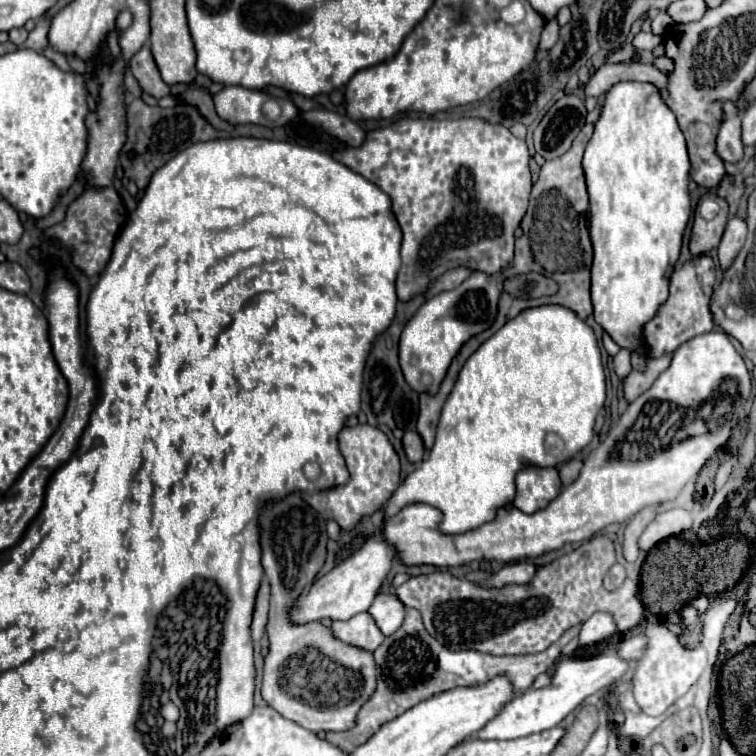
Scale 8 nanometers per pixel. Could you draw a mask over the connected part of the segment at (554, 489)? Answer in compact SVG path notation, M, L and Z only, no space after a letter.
M528 467L518 471L516 475L516 499L512 505L522 513L532 515L544 509L550 501L554 501L560 489L562 489L562 483L556 469Z

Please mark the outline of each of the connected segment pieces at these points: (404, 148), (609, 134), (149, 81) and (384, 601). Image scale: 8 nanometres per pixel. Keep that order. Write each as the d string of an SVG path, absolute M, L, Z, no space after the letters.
M402 117L384 129L368 133L364 145L340 151L334 157L368 181L376 183L392 199L394 215L404 233L402 267L396 281L400 301L426 295L428 285L454 267L470 267L492 275L510 265L510 259L514 257L514 229L526 213L532 179L526 141L514 137L500 123L490 123L480 117L442 121L432 117Z
M626 81L616 83L608 91L594 135L586 145L582 167L590 193L590 239L594 245L590 292L594 319L618 347L636 351L644 345L642 327L668 299L670 275L678 261L682 233L692 211L688 195L690 161L684 135L674 113L666 107L660 91L652 83Z
M144 45L132 59L130 59L130 69L134 73L134 77L138 79L140 87L150 93L156 99L162 99L170 93L170 87L162 81L160 71L154 63L154 57L150 53L150 47Z
M378 593L372 607L368 609L368 613L374 617L380 631L386 637L392 635L402 625L404 611L406 611L406 607L394 593Z

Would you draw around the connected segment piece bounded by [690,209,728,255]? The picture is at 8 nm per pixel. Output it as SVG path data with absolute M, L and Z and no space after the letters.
M722 209L716 219L712 221L704 221L700 217L694 219L694 229L692 229L692 241L690 241L690 249L694 255L700 255L700 253L706 253L714 247L718 247L720 239L722 239L722 233L724 233L724 227L726 227L726 215L728 213L726 209Z

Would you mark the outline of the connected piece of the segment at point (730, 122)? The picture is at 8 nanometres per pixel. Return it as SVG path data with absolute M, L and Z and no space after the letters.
M740 117L726 119L720 127L720 137L718 137L718 155L724 161L740 161L744 157L744 143L742 143L742 125Z

